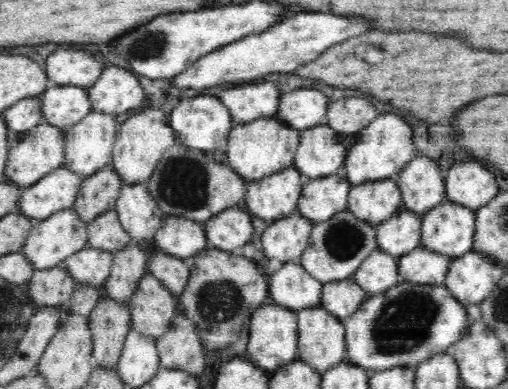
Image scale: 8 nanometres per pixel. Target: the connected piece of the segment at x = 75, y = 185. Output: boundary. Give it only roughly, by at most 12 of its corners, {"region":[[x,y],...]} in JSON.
{"region":[[58,168],[21,190],[19,212],[37,223],[73,208],[83,180]]}

